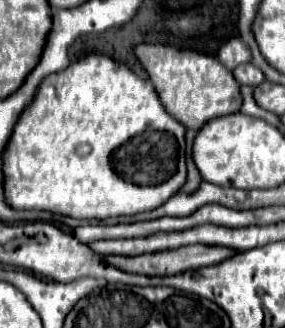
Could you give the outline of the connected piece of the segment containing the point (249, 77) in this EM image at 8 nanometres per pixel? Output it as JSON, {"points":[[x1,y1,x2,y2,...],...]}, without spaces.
{"points":[[248,63,248,65,240,65,240,67,236,67,236,69,232,71,232,75,236,77,236,81,238,81,240,85,250,85,250,87,254,87,256,83,260,83,260,81,264,79,264,75,262,75,262,71,260,71,258,67,254,67,252,63]]}

